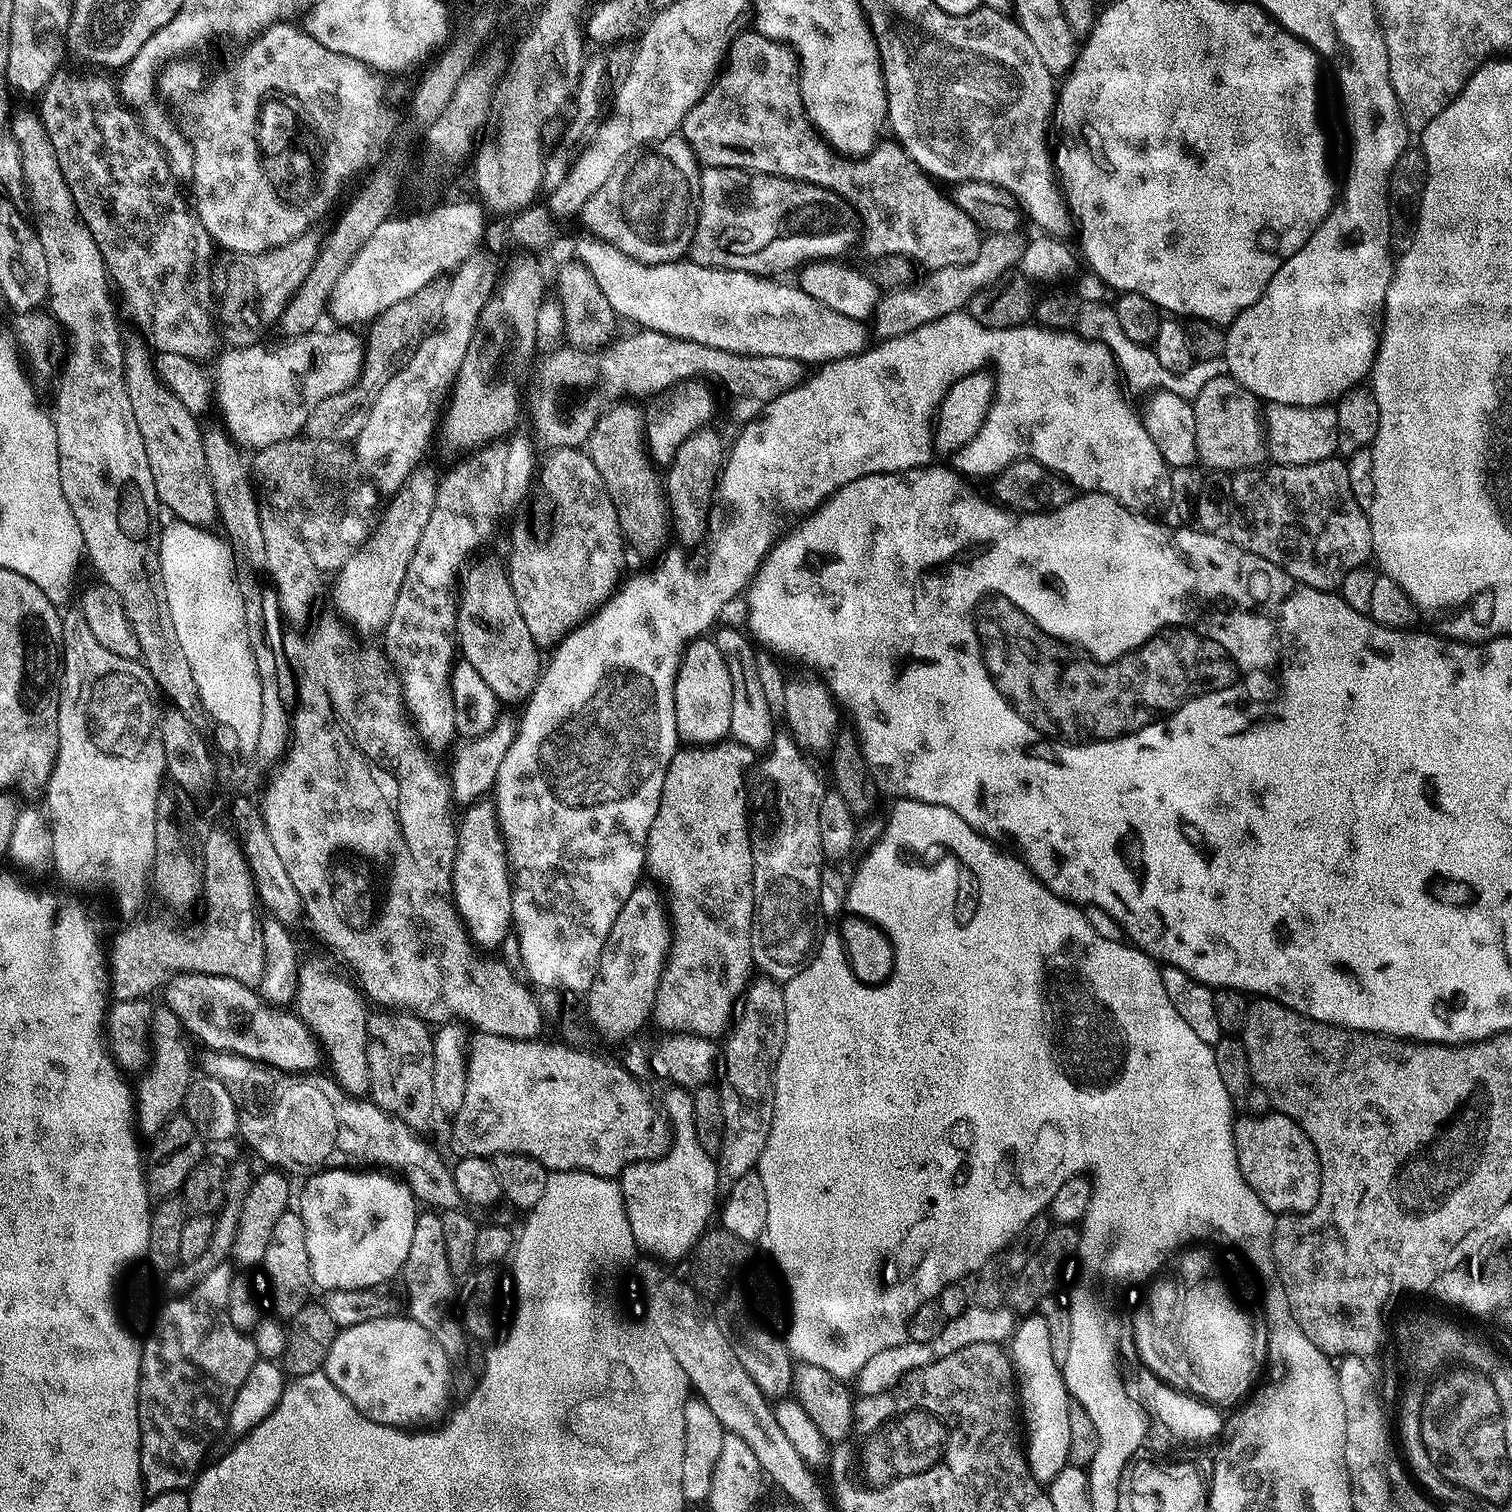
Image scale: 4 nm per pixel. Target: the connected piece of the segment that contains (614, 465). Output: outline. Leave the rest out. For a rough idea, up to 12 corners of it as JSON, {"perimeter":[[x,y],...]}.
{"perimeter":[[613,404],[586,451],[625,541],[659,553],[668,501],[645,409]]}

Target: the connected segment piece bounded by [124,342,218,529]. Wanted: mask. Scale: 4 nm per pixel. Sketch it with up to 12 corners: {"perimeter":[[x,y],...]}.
{"perimeter":[[147,344],[124,381],[157,501],[179,523],[218,517],[199,419],[160,383]]}

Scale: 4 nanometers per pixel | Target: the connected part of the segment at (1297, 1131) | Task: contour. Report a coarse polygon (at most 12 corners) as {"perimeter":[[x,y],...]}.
{"perimeter":[[1275,1110],[1237,1115],[1236,1157],[1273,1214],[1310,1211],[1320,1163]]}

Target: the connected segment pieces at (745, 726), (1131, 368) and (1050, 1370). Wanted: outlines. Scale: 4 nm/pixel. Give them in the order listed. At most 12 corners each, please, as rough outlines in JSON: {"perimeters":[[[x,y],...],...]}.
{"perimeters":[[[736,628],[714,639],[730,682],[730,736],[754,754],[777,725],[758,679],[757,649]],[[1085,303],[1078,332],[1106,345],[1123,383],[1195,398],[1228,372],[1197,359],[1166,370],[1151,347],[1126,338],[1115,307]],[[1044,1316],[1017,1323],[1010,1355],[1028,1473],[1068,1465],[1070,1406]]]}

